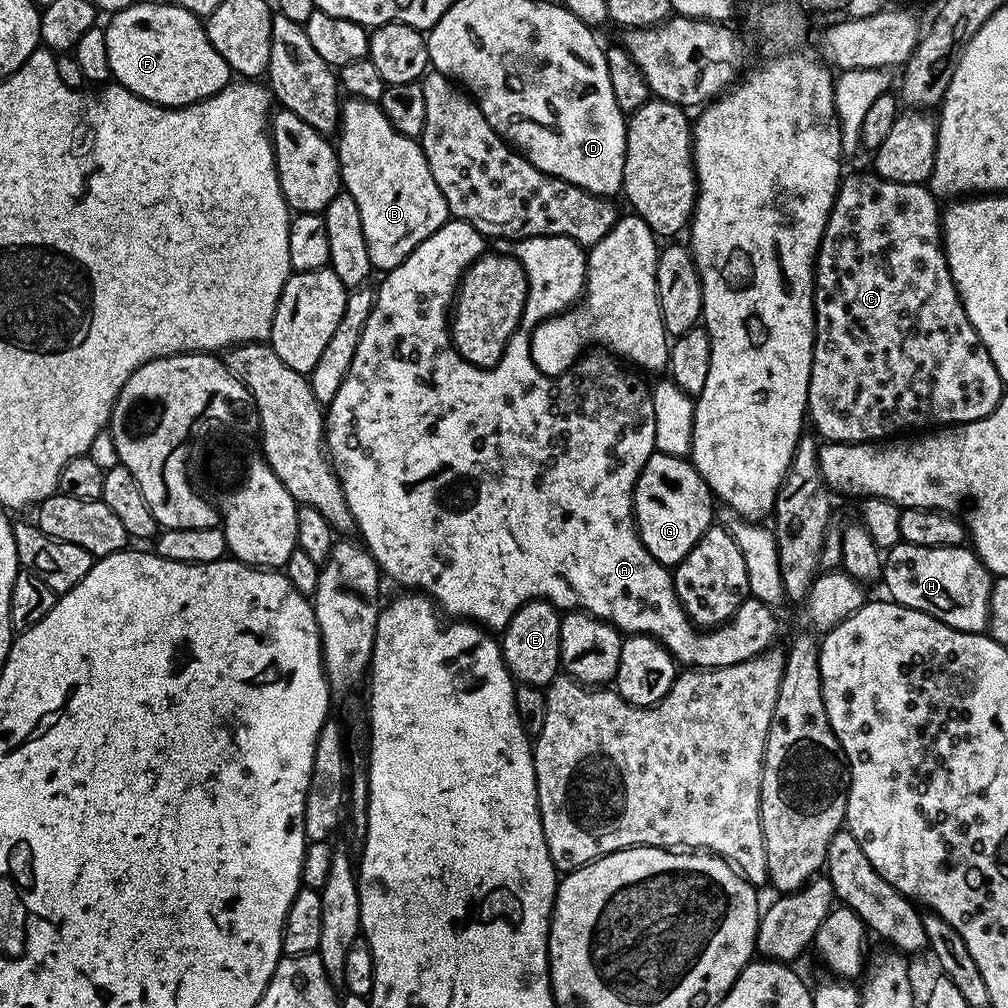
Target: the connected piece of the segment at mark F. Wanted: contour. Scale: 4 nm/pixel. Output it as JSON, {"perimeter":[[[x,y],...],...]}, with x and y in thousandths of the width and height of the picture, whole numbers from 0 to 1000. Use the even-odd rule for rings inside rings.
{"perimeter":[[[133,2],[120,12],[110,13],[108,24],[105,24],[105,54],[109,54],[109,69],[114,82],[134,95],[150,103],[160,103],[162,107],[179,107],[191,99],[202,99],[212,94],[227,83],[232,72],[227,67],[224,58],[212,50],[208,38],[202,32],[199,17],[191,12],[181,10],[170,2],[163,4],[139,4]]]}

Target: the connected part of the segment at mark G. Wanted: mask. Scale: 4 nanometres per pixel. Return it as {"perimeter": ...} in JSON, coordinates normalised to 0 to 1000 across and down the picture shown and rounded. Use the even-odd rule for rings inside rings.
{"perimeter":[[[648,447],[647,452],[637,462],[635,473],[631,475],[631,482],[627,490],[627,503],[631,526],[635,530],[635,536],[641,542],[641,546],[654,560],[670,562],[685,550],[685,546],[694,537],[701,524],[707,523],[706,500],[708,493],[702,487],[702,479],[691,470],[690,463],[680,453],[666,452],[660,448]]]}

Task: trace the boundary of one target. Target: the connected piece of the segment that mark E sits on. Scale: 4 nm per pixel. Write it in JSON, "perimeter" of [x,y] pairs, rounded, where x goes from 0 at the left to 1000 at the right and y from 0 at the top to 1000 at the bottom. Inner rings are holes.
{"perimeter":[[[524,595],[506,613],[498,625],[495,640],[500,648],[500,660],[509,676],[540,683],[557,666],[556,613],[554,604],[542,595]]]}

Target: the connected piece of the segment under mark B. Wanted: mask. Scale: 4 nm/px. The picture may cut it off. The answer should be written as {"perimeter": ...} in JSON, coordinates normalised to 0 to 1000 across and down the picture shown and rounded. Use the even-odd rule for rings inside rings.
{"perimeter":[[[342,98],[337,109],[336,135],[337,182],[355,200],[370,267],[394,266],[419,239],[444,221],[442,196],[435,188],[431,173],[427,173],[420,147],[410,136],[391,129],[376,103]]]}

